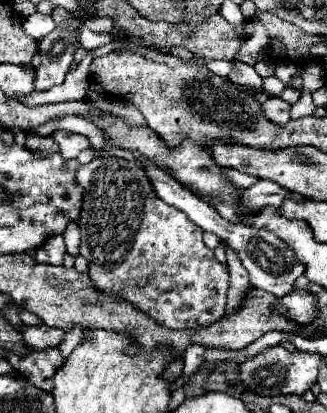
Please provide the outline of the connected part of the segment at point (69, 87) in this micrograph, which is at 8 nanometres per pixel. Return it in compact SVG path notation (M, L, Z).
M84 58L80 64L76 64L76 68L70 70L70 74L66 76L66 80L60 86L50 88L48 92L32 92L32 96L24 96L20 98L20 102L28 104L28 106L40 106L40 104L56 104L56 102L76 102L86 98L86 90L88 90L88 68L90 68L92 58Z

